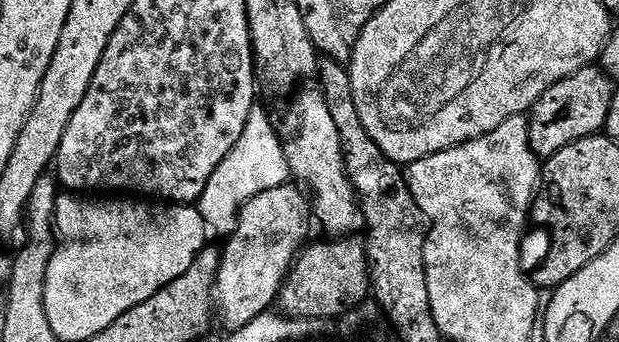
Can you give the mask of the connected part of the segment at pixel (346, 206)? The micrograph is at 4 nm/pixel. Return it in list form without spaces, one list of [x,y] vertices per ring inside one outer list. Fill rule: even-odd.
[[[319,87],[308,88],[292,104],[292,137],[283,141],[284,153],[288,159],[288,166],[291,175],[295,177],[301,185],[310,187],[316,191],[310,200],[311,207],[314,209],[315,223],[320,223],[324,227],[323,235],[328,238],[344,238],[355,228],[359,229],[362,224],[360,215],[360,205],[356,189],[348,180],[348,171],[344,165],[344,155],[342,154],[342,138],[338,138],[338,126],[334,126],[334,118],[330,115],[330,106],[326,106],[326,98]]]

